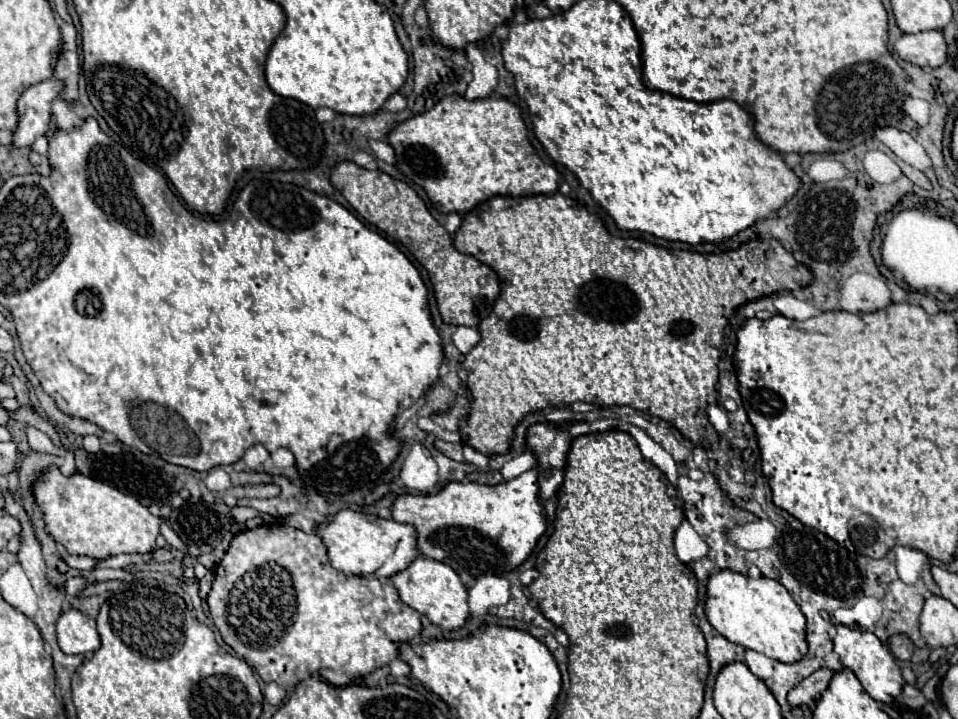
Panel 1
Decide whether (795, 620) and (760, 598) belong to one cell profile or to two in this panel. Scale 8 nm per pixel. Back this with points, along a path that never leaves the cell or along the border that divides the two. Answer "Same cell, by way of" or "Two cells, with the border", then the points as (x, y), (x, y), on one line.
Same cell, by way of (774, 608)

